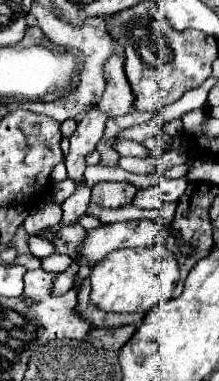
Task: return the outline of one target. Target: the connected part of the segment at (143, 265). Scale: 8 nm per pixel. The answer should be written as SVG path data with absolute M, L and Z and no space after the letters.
M164 245L118 249L92 269L90 303L110 313L148 313L152 307L166 303L172 297L178 275L178 263Z

